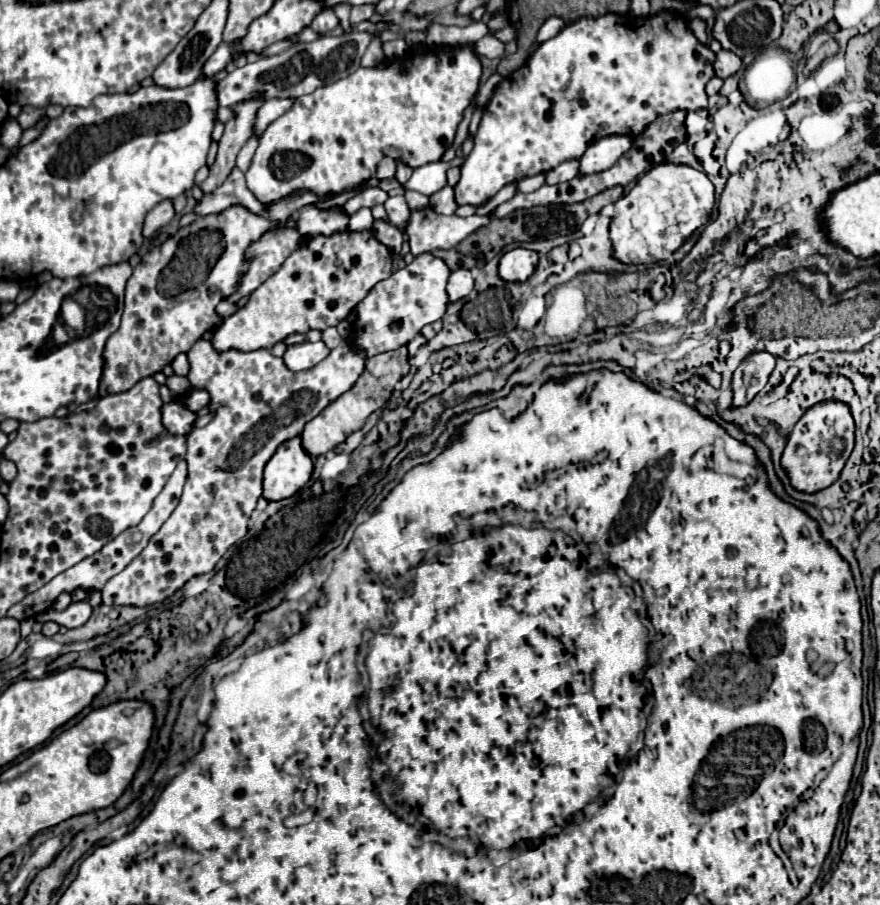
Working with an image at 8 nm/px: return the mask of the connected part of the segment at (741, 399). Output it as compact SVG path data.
M752 352L734 372L732 406L744 406L766 386L776 368L776 356L770 352Z

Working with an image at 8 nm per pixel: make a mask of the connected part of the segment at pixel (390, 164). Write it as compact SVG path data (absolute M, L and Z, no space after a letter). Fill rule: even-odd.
M384 156L384 158L378 162L378 166L376 166L376 178L380 178L380 180L394 178L394 172L396 172L396 160L394 160L394 158Z

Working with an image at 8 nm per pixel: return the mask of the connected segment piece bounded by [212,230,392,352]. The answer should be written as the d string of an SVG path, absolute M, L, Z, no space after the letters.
M372 230L336 232L332 236L314 236L296 248L272 278L258 286L244 308L224 318L214 330L212 346L216 350L258 350L272 348L288 334L324 330L338 326L352 308L380 280L392 274L392 252L374 236Z

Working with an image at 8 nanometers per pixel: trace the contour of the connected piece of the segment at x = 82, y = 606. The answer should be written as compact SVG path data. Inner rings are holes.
M72 602L64 612L56 612L50 608L44 614L38 614L34 620L38 620L38 622L54 620L56 624L66 626L66 628L78 628L88 622L90 614L92 614L92 606L88 602Z

